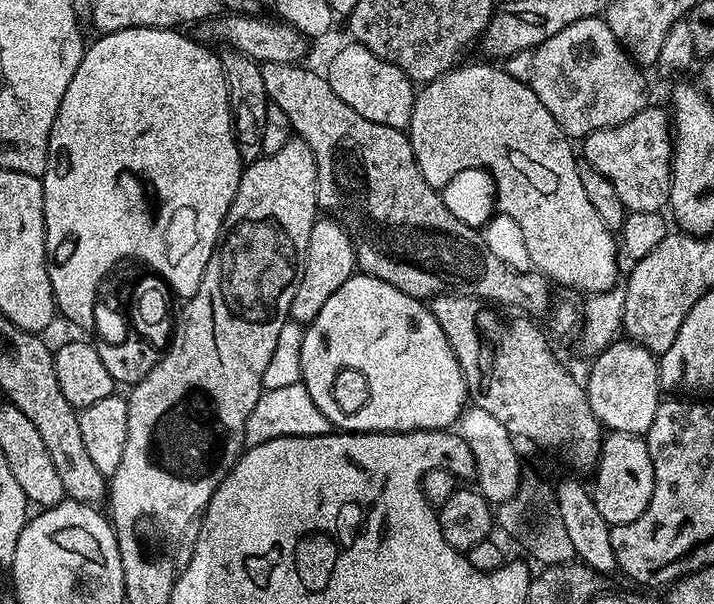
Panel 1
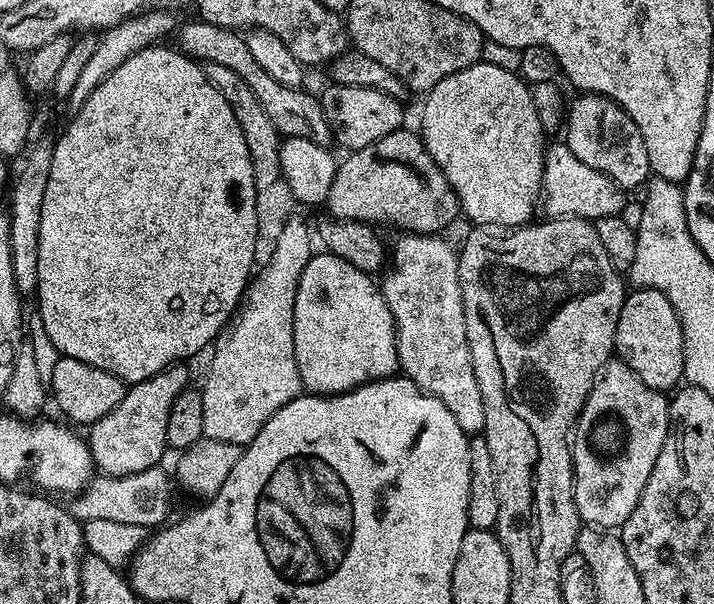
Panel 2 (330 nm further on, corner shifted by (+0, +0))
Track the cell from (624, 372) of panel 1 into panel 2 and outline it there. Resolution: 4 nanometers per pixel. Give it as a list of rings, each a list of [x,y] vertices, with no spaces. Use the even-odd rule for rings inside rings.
[[[636,288],[625,295],[614,333],[614,352],[654,390],[668,394],[684,380],[684,335],[666,294],[653,288]]]

